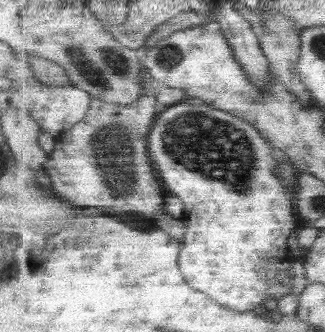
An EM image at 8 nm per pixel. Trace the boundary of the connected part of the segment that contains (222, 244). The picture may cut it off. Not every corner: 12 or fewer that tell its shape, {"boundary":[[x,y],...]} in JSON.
{"boundary":[[165,108],[184,274],[232,310],[290,295],[282,155],[242,116]]}

